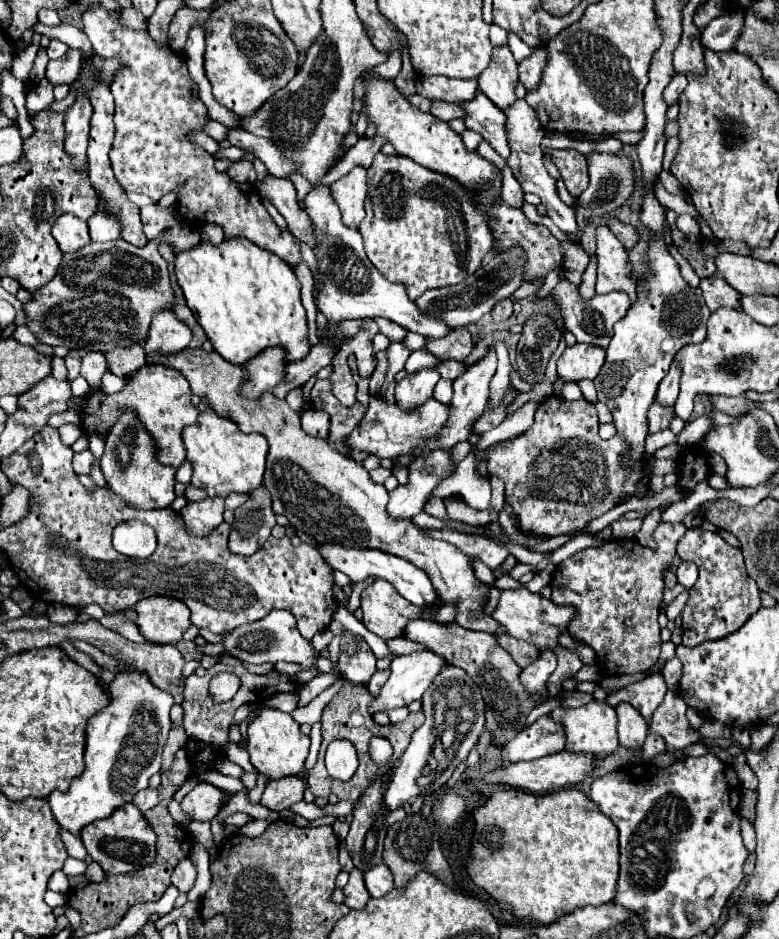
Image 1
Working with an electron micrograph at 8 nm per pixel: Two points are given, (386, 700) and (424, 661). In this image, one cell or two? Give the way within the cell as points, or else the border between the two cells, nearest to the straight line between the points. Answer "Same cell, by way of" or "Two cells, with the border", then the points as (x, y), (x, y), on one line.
Same cell, by way of (404, 681)

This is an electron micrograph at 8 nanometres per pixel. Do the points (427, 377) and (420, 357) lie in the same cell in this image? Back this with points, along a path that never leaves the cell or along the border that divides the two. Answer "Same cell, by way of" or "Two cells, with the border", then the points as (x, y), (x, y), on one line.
Two cells, with the border (407, 373), (414, 373), (415, 371), (427, 367), (435, 368)

